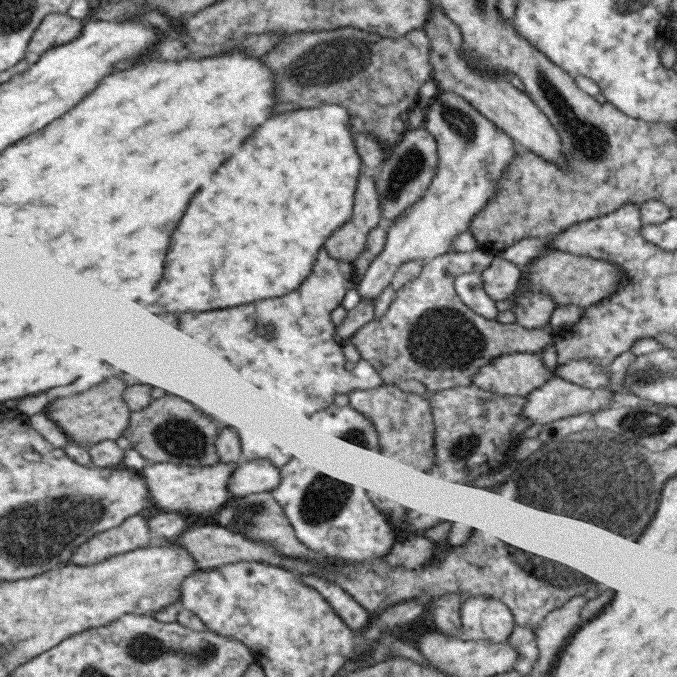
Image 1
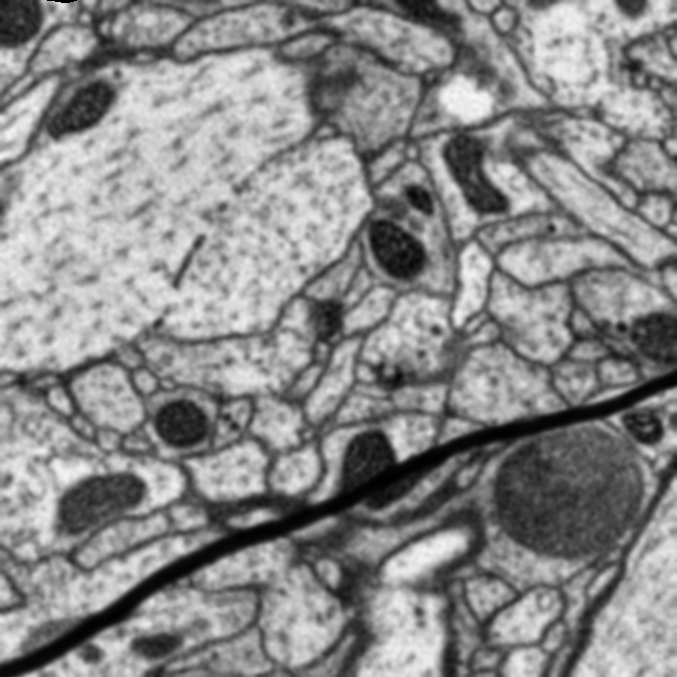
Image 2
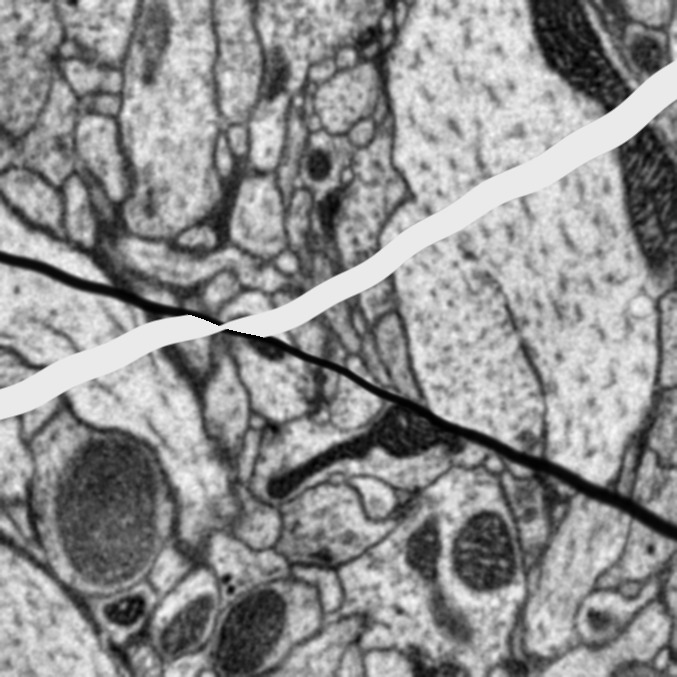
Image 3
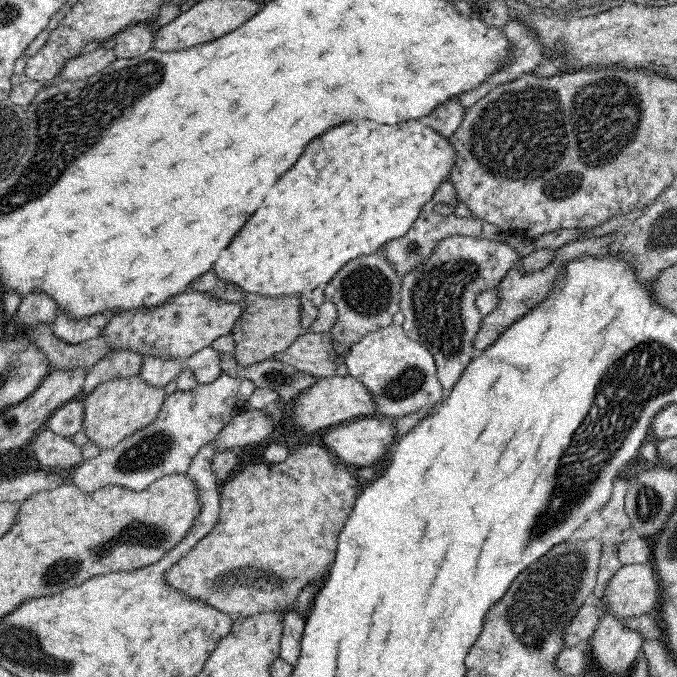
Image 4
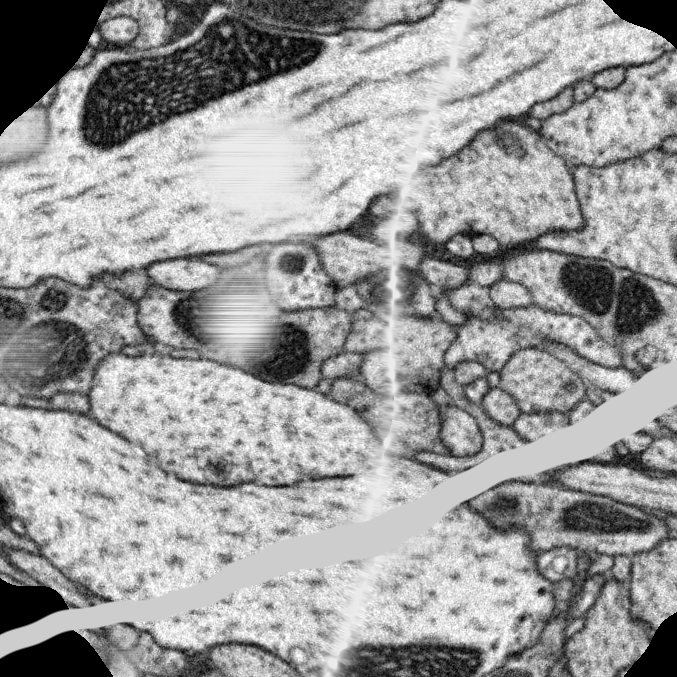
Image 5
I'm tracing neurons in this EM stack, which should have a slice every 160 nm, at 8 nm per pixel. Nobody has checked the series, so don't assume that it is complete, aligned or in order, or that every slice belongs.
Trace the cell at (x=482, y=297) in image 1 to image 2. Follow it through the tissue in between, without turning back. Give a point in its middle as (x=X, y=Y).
(x=474, y=264)

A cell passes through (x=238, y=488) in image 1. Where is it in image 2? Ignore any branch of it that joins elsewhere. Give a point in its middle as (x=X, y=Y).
(x=290, y=475)

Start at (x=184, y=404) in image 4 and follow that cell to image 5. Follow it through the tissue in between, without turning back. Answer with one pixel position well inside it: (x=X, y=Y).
(x=494, y=344)

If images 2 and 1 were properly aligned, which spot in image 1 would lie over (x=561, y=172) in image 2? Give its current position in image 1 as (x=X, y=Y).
(x=564, y=151)

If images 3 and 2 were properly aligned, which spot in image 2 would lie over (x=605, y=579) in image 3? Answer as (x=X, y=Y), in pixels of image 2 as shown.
(x=484, y=14)

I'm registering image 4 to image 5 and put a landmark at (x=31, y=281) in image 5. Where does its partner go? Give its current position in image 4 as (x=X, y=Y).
(x=604, y=182)

